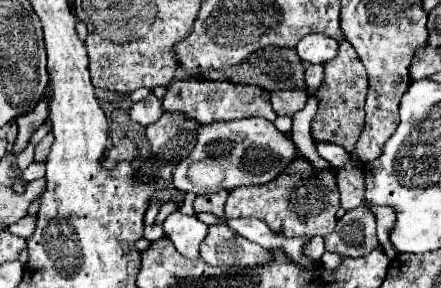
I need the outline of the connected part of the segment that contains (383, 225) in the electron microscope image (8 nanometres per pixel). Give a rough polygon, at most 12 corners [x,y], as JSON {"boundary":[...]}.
{"boundary":[[370,207],[376,215],[377,237],[384,253],[392,259],[388,233],[394,225],[392,207]]}

